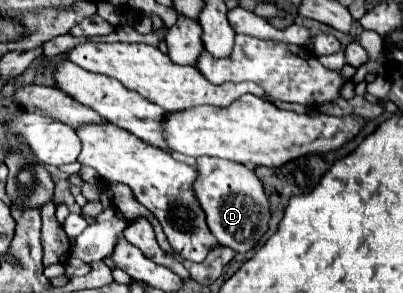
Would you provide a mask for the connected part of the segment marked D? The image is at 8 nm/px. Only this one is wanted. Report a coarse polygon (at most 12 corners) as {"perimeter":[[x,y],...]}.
{"perimeter":[[197,160],[193,192],[219,244],[245,254],[269,204],[251,168]]}

